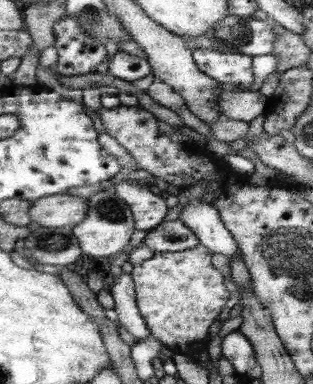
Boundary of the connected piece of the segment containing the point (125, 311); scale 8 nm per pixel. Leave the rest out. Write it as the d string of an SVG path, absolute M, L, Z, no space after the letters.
M122 272L117 279L108 280L113 280L109 281L107 289L113 296L114 309L123 327L132 333L137 341L147 339L151 335L135 301L136 293L131 274Z

